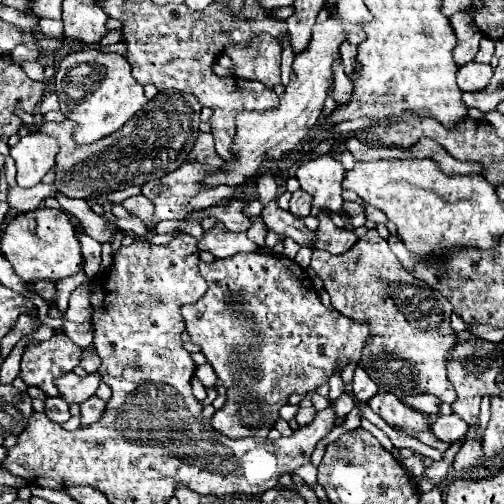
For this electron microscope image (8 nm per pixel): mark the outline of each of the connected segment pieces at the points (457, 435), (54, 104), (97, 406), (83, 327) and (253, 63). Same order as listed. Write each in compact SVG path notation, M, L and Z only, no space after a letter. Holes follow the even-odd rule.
M456 414L438 416L436 422L432 424L432 432L434 432L436 438L440 438L444 442L456 442L456 440L466 436L468 424L460 416L456 416Z
M49 94L47 97L43 97L40 107L38 107L38 113L41 115L47 112L59 109L59 99L56 94ZM49 97L49 98L48 98Z
M92 396L88 398L84 404L80 404L80 410L82 410L82 416L80 416L80 426L88 428L90 424L94 424L96 420L100 420L102 412L106 408L106 402L100 400L98 396Z
M66 320L63 328L66 335L81 349L93 344L93 328L90 322L80 324Z
M262 34L248 48L230 46L226 54L234 62L234 76L244 80L258 80L272 88L280 84L280 44L270 34Z

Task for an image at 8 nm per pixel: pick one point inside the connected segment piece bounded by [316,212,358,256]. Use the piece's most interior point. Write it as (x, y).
(332, 239)

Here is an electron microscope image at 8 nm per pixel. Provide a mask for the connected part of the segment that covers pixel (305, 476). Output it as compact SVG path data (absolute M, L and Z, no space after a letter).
M308 462L308 464L300 466L298 470L294 470L294 474L300 476L306 484L316 484L316 472L318 472L318 468L312 462Z

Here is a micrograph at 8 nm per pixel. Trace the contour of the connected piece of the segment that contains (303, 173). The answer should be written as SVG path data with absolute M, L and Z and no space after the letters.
M330 154L304 162L296 170L296 178L300 188L312 196L312 206L326 208L338 214L346 214L344 200L342 200L342 180L344 180L344 166L334 160Z

